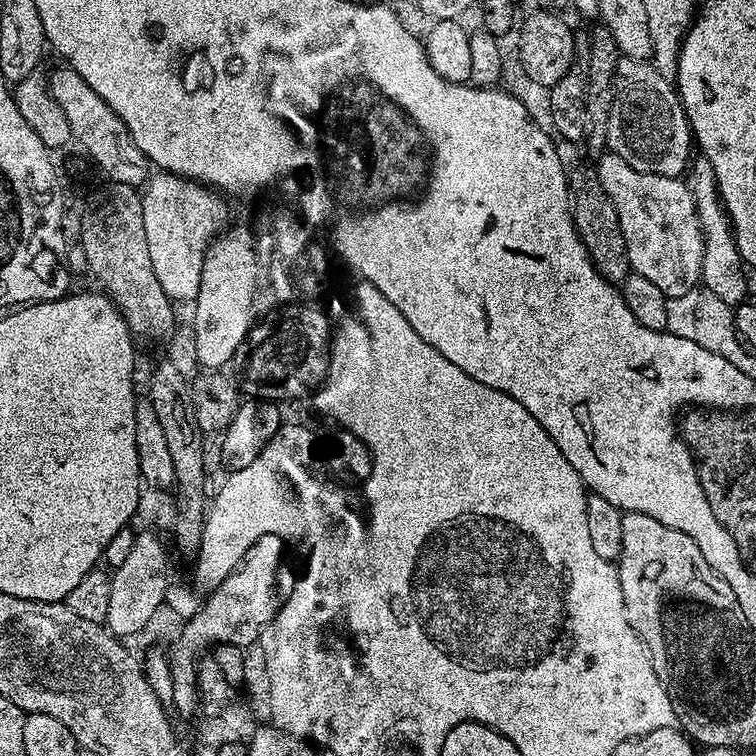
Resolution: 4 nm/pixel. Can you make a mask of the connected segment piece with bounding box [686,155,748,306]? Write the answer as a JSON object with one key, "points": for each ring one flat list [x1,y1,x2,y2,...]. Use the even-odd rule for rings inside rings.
{"points":[[697,155,691,161,686,173,686,183,698,210,698,222,702,226,702,286,727,304,735,306,745,303,747,296,744,295,748,292,748,280,744,277,746,268,741,261,740,252,736,249,736,240,732,237,732,222,720,202,720,192,716,188,714,172,707,158]]}

